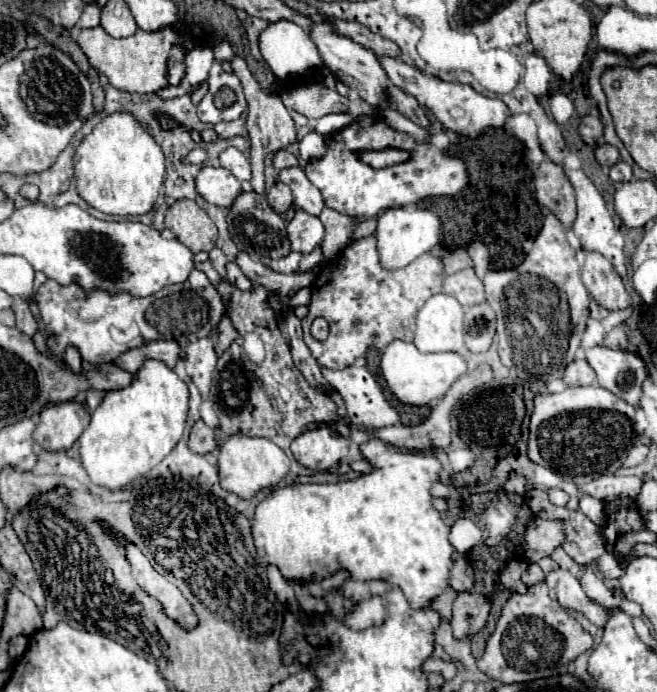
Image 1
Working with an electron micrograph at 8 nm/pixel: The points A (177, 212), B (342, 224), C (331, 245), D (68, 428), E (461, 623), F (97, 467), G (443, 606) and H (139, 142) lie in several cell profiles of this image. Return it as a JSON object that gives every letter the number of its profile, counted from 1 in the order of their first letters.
{"A":1,"B":2,"C":2,"D":3,"E":4,"F":5,"G":6,"H":7}

